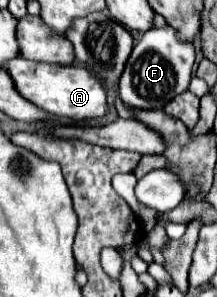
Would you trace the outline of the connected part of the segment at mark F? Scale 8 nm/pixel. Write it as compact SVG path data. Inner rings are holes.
M172 26L146 30L142 40L134 46L134 50L126 62L124 74L120 78L122 102L130 108L142 108L142 110L162 108L174 96L188 90L192 64L194 64L194 44L180 42L180 38L176 38L176 30L172 30Z

